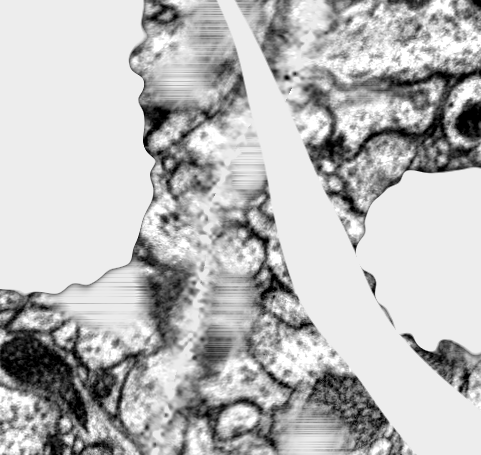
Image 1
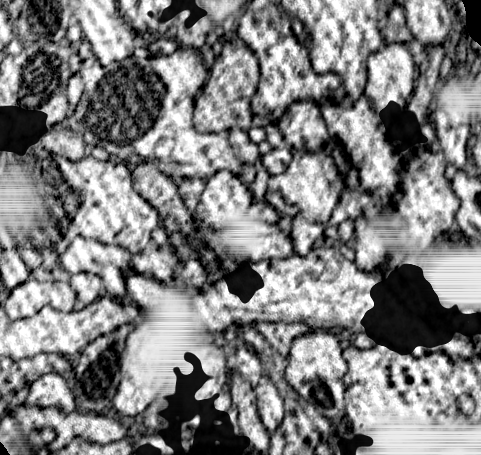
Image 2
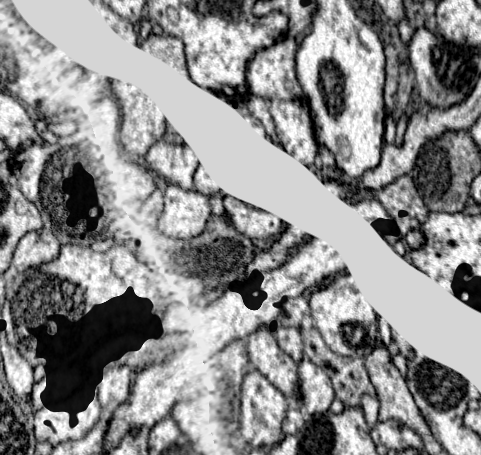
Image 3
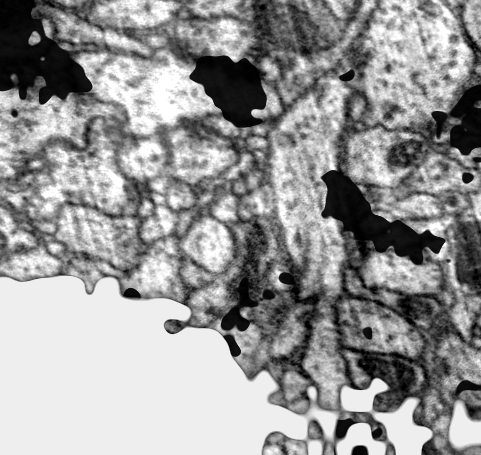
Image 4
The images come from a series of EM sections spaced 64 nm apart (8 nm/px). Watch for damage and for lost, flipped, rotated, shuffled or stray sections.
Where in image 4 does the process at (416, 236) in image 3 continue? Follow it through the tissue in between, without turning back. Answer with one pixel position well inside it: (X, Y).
(358, 106)

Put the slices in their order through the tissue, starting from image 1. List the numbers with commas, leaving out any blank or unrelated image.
1, 2, 4, 3

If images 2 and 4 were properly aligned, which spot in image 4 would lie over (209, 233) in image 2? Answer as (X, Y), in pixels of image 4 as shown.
(245, 259)

